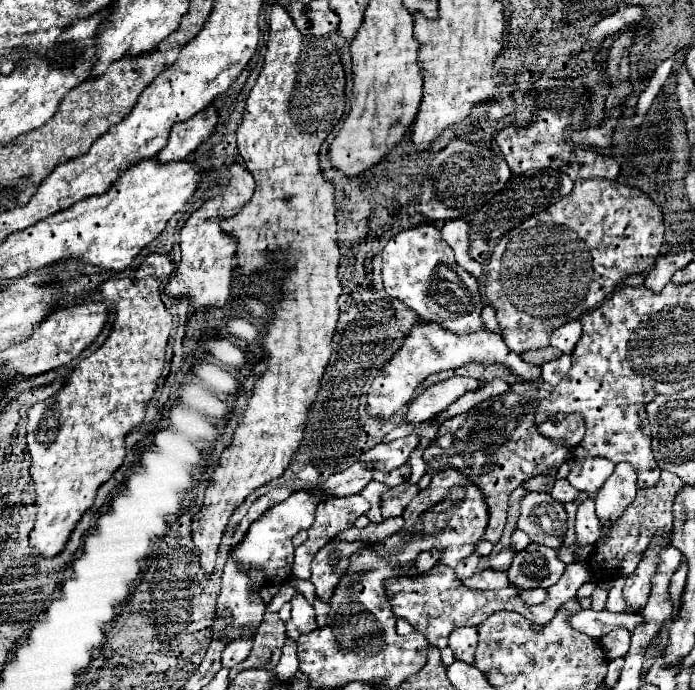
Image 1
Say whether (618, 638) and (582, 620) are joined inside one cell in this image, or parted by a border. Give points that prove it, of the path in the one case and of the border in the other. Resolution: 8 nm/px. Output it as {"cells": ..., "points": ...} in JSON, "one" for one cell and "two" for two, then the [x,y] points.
{"cells":"two","points":[[599,641],[601,637],[607,636],[607,633],[610,633],[613,629],[618,629],[619,627],[624,627],[625,629],[628,629],[630,632]]}

